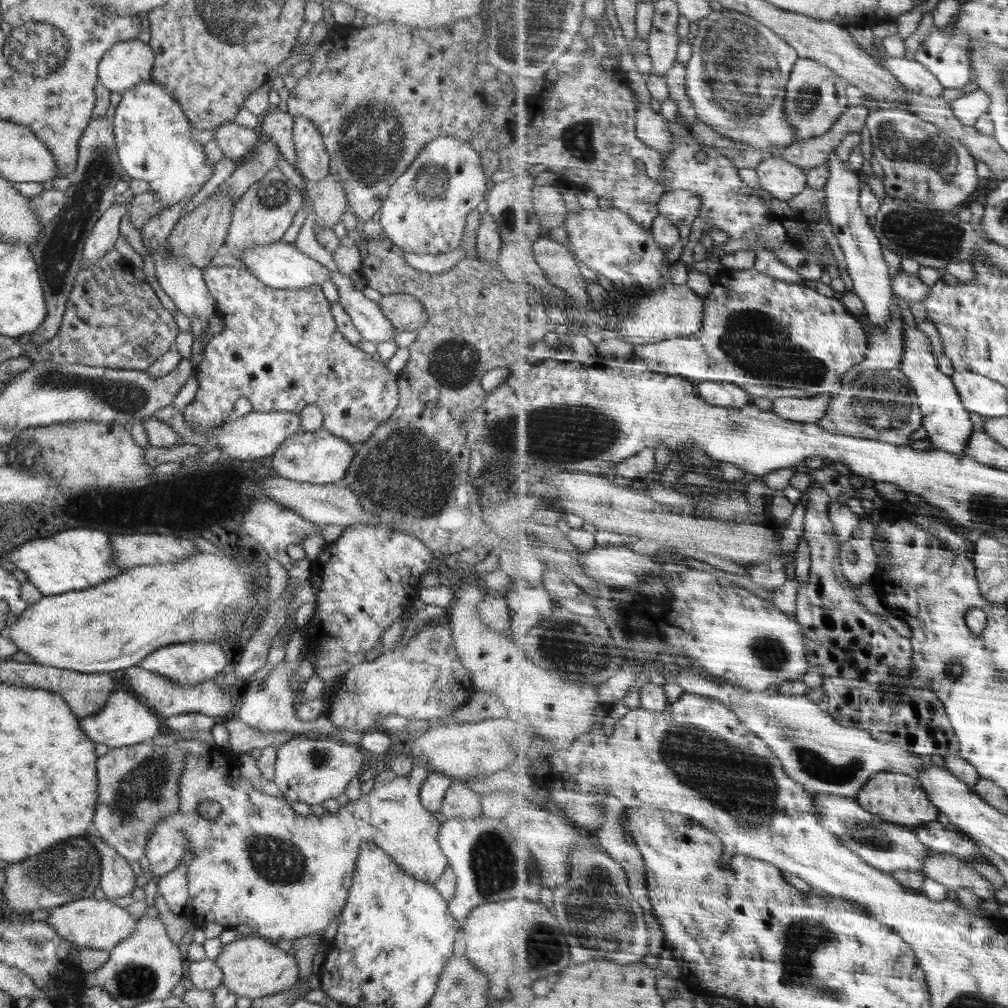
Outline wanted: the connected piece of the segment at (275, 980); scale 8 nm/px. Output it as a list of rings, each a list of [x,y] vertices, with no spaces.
[[[255,934],[239,936],[233,942],[223,945],[220,956],[214,962],[222,969],[221,984],[238,996],[251,1000],[286,992],[295,987],[299,978],[298,961],[293,955],[278,949],[278,946],[266,937]]]

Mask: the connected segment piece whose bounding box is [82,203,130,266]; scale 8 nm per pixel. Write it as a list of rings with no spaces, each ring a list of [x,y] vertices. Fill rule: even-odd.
[[[113,203],[94,224],[84,243],[82,259],[86,264],[94,266],[104,254],[114,249],[114,243],[120,235],[120,220],[128,212],[129,206]]]

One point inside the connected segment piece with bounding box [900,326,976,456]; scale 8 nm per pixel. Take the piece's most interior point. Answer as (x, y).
(950, 428)

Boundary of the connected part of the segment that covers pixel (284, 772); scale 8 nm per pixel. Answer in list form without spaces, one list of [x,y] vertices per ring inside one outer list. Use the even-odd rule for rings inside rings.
[[[294,735],[286,743],[278,747],[275,761],[274,784],[279,792],[291,803],[302,802],[304,804],[320,804],[325,800],[337,799],[340,794],[345,794],[346,786],[355,779],[358,779],[366,770],[366,754],[360,751],[358,744],[351,745],[339,739],[315,737],[314,735]]]

